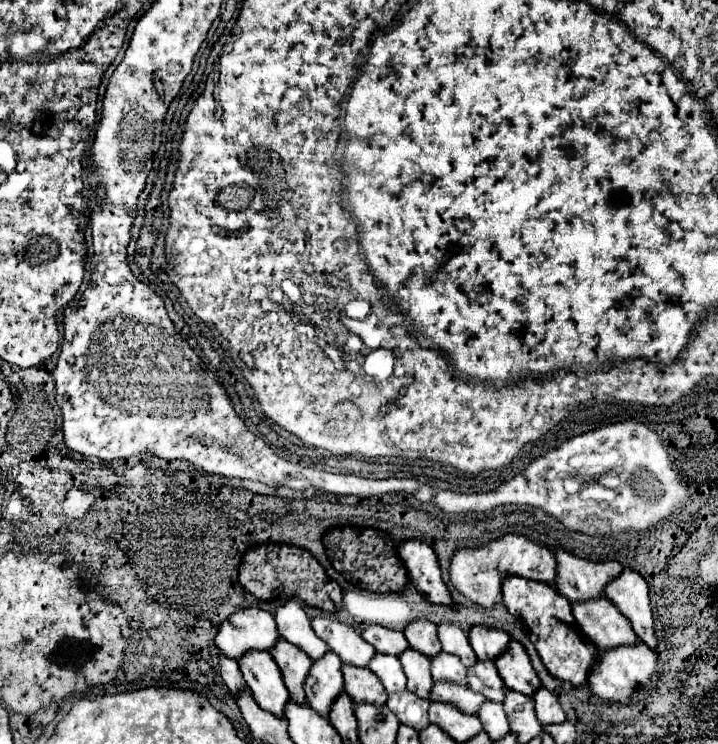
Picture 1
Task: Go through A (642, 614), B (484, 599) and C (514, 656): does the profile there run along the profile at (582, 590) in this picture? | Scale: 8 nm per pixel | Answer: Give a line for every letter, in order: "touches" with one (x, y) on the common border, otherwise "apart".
A: touches (612, 581)
B: touches (556, 568)
C: apart

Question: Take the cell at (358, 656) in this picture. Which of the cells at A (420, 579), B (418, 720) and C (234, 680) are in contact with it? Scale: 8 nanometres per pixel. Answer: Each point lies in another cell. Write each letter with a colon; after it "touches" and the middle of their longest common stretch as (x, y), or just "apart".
A: apart
B: apart
C: apart

